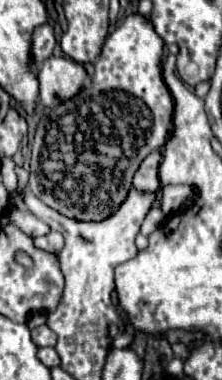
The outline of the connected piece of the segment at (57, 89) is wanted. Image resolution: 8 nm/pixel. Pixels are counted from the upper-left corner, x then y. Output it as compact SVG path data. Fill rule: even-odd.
M47 57L37 73L39 99L45 107L55 107L63 99L73 97L87 79L83 65L67 57Z

